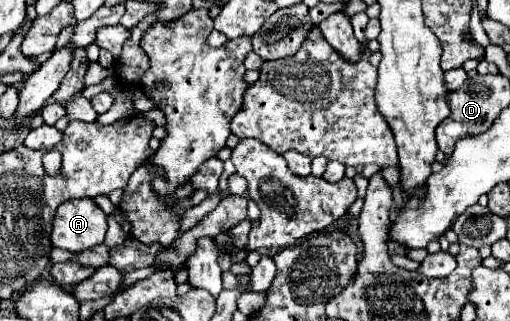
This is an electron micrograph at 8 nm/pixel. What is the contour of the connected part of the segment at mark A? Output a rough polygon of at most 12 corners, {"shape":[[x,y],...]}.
{"shape":[[93,199],[53,217],[51,245],[81,253],[103,243],[107,217]]}

